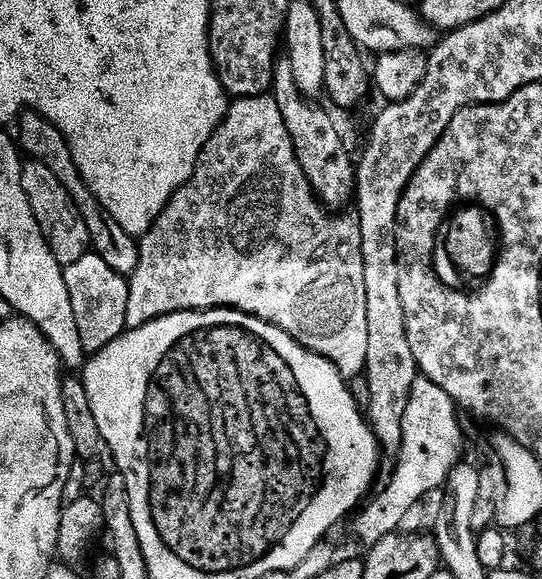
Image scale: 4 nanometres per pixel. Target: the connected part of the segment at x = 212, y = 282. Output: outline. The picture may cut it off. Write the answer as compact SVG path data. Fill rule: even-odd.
M260 94L244 96L236 99L227 109L211 141L204 148L199 167L194 176L176 192L175 197L167 204L166 210L155 220L146 236L142 237L140 245L140 267L134 276L130 277L131 293L127 307L127 328L140 328L162 316L174 312L193 312L209 308L235 308L239 312L247 312L258 320L264 320L283 328L304 344L311 352L332 360L339 367L344 377L352 378L367 367L367 355L371 349L371 323L367 309L367 275L365 274L365 258L363 257L363 229L360 221L351 214L332 214L319 199L316 191L295 152L295 143L285 119L284 109L274 100L274 95Z

